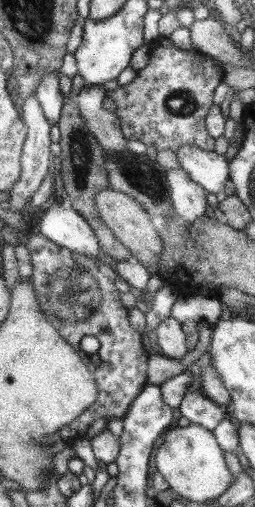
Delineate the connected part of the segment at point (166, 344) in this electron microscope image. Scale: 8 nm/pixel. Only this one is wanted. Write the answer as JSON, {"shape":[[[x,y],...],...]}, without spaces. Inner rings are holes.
{"shape":[[[166,317],[156,328],[157,345],[165,357],[180,360],[187,352],[186,333],[176,319]]]}

